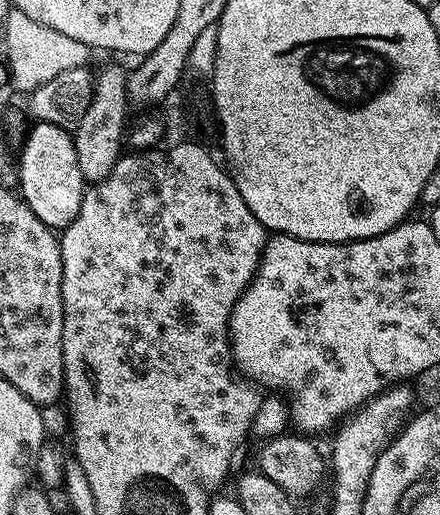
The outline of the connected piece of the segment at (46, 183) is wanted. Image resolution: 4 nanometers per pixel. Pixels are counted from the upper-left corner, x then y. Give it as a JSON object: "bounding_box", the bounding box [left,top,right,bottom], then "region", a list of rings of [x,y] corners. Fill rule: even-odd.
{"bounding_box":[17,121,85,231],"region":[[[41,121],[32,126],[22,138],[23,150],[17,153],[17,189],[23,202],[33,211],[33,215],[37,215],[37,219],[41,219],[41,223],[45,223],[52,231],[62,231],[69,227],[69,223],[73,223],[73,219],[77,219],[85,192],[81,167],[77,163],[75,139],[68,130],[53,123]]]}

